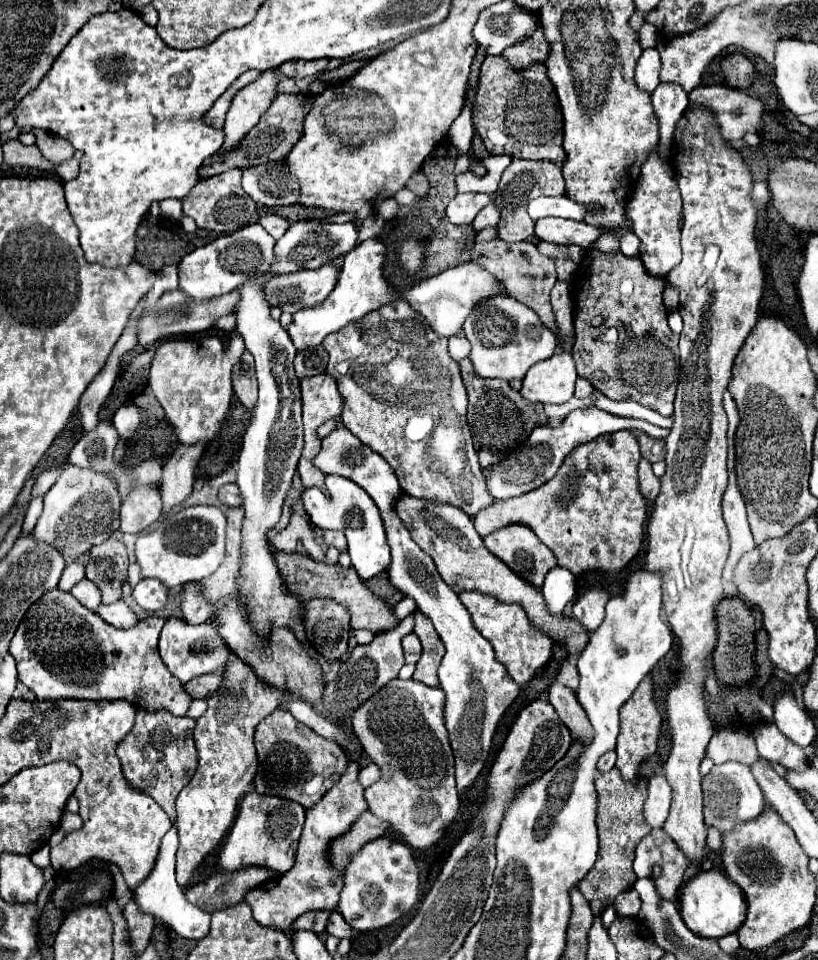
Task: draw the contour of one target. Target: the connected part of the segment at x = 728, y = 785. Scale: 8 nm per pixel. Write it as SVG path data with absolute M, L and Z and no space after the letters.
M729 761L711 769L709 775L703 777L703 813L705 825L715 827L721 833L733 831L735 825L747 823L759 817L767 809L767 801L763 797L761 787L757 785L755 777L751 775L749 767L737 761Z

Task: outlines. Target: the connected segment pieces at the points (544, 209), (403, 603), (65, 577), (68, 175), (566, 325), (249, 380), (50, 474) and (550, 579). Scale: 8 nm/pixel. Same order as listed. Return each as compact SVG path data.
M565 195L561 197L537 197L529 203L527 211L529 211L529 217L533 221L541 219L541 217L563 217L563 219L575 219L575 221L583 221L587 215L591 213L597 213L601 207L597 203L589 203L589 205L583 205L583 203L577 203L573 199L567 199Z
M403 597L395 607L393 607L393 615L401 621L401 619L405 619L409 613L413 613L415 611L415 601L413 599L407 599L407 597Z
M71 563L71 565L65 567L65 571L63 571L61 581L59 581L57 587L61 591L71 591L71 587L75 583L79 583L79 579L83 579L83 577L85 577L85 567L81 563Z
M75 151L75 155L59 165L55 165L55 173L63 179L63 181L71 181L77 177L79 173L79 161L81 161L81 151Z
M557 281L551 289L551 305L557 323L557 339L563 345L563 351L571 351L575 331L573 331L573 291L565 281Z
M245 351L239 363L233 367L233 391L239 397L239 401L249 411L253 411L257 399L257 379L253 371L253 355L249 351Z
M57 465L57 467L51 467L51 469L43 471L43 473L37 477L31 495L33 495L33 497L37 497L37 495L45 495L45 493L51 489L51 485L57 481L57 477L61 475L61 471L63 471L63 465Z
M561 567L551 569L543 585L543 597L547 611L551 615L561 615L565 605L575 597L575 575Z

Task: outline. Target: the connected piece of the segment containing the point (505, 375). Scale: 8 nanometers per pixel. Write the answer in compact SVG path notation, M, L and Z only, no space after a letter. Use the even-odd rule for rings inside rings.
M493 295L491 299L479 303L473 313L463 323L463 335L471 343L469 359L475 367L475 373L485 379L523 379L527 369L537 361L543 361L553 355L557 347L555 333L547 329L535 311L519 303L509 295ZM531 329L539 329L537 337L531 337Z

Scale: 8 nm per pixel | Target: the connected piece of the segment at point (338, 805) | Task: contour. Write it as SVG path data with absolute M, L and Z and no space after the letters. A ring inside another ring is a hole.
M349 761L347 771L341 775L339 783L331 787L317 801L313 809L307 809L307 819L305 819L305 827L301 833L297 861L293 869L285 877L281 875L281 877L269 879L267 883L251 889L245 895L245 901L251 905L253 917L257 923L265 927L289 931L293 921L307 911L335 911L337 909L345 875L343 871L333 869L329 861L329 847L337 837L341 837L343 833L351 829L351 825L359 819L363 811L369 809L365 795L363 795L363 787L359 787L359 781L357 781L359 769L361 767L357 763Z

